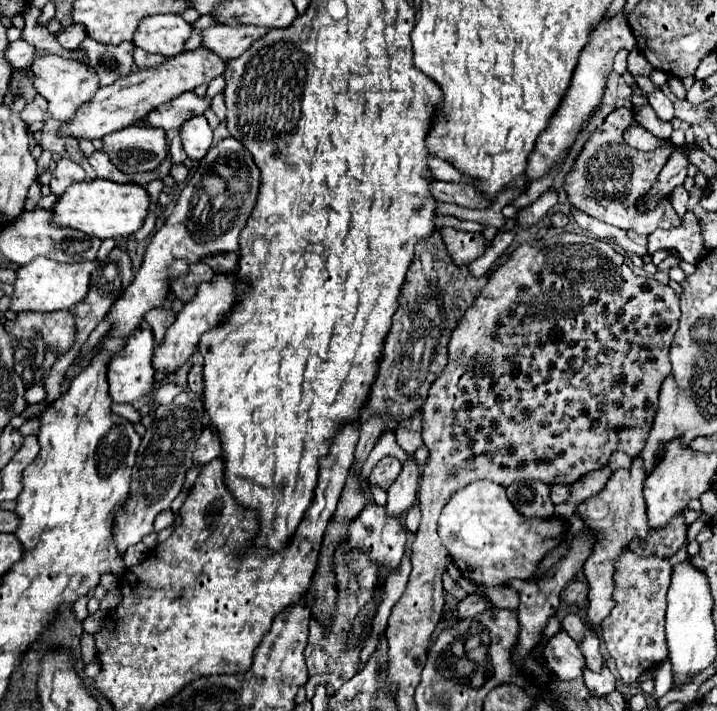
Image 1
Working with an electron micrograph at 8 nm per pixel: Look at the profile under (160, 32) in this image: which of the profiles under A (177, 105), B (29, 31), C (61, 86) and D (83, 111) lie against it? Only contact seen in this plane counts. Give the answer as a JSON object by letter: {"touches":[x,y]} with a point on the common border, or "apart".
{"A":"apart","B":"apart","C":"apart","D":{"touches":[175,55]}}

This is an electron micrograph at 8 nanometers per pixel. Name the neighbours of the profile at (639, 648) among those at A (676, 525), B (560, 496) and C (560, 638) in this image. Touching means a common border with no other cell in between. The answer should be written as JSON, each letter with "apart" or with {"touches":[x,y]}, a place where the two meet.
{"A":{"touches":[646,554]},"B":"apart","C":"apart"}

